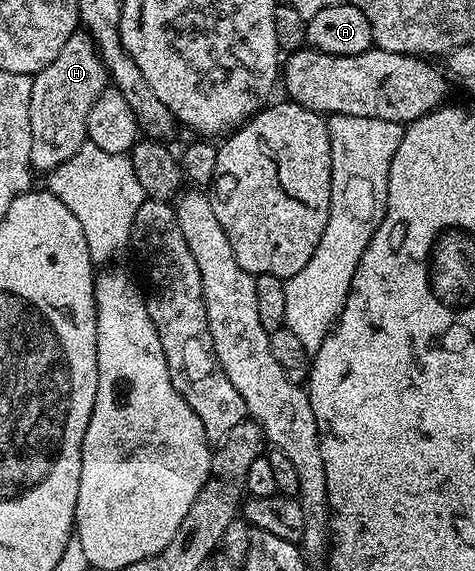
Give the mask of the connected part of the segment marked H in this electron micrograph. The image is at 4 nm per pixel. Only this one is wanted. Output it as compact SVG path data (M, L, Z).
M77 30L66 41L66 44L54 62L49 67L32 77L30 95L30 135L36 137L36 141L31 143L31 163L35 170L42 170L42 173L49 173L53 169L61 166L70 156L87 142L86 119L89 118L90 110L94 103L98 101L99 95L109 86L110 78L108 70L96 52L95 41L90 33L85 30Z

